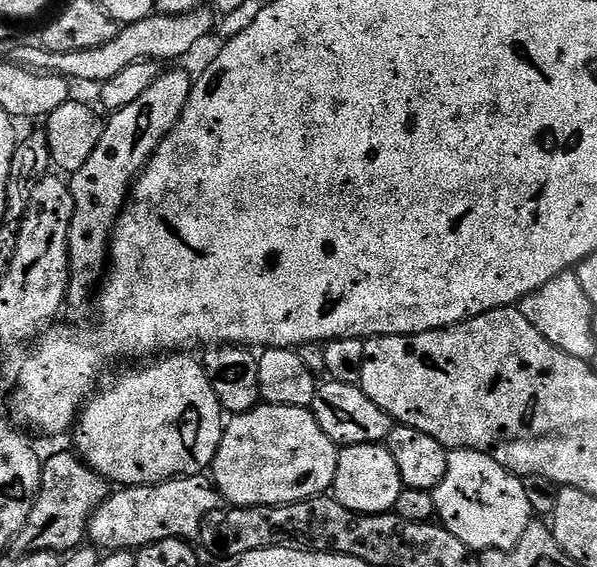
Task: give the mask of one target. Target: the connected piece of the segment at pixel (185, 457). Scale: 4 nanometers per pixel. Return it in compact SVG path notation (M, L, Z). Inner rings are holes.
M168 353L145 362L137 371L124 371L108 388L97 390L85 402L74 427L81 459L109 484L147 487L185 475L203 475L211 468L224 436L226 415L210 385L204 364L192 353Z

